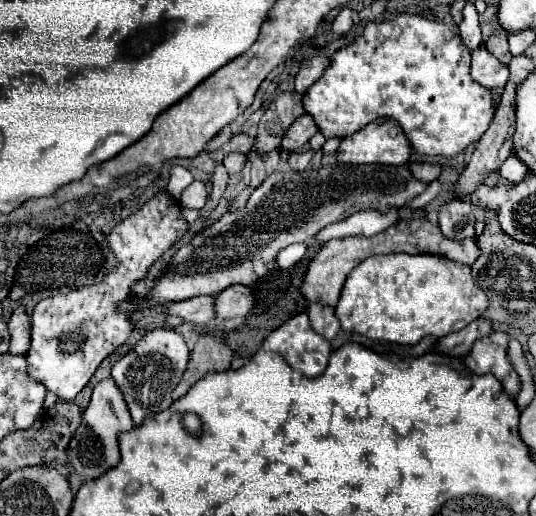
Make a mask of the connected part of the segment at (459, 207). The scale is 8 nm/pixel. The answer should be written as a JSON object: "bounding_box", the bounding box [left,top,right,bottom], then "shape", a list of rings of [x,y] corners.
{"bounding_box":[438,198,474,238],"shape":[[[456,198],[442,204],[438,210],[438,224],[442,234],[448,238],[474,238],[474,214],[470,202]]]}

